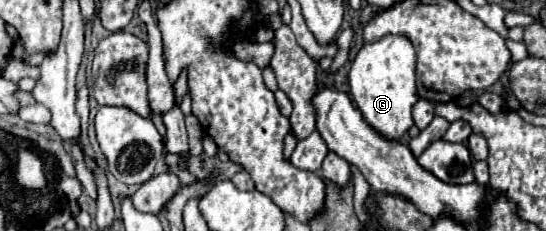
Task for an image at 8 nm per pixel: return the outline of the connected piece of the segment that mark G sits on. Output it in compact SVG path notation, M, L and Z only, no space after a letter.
M387 35L375 43L365 43L351 65L349 87L365 123L385 139L399 141L413 127L411 107L419 99L415 87L415 49L409 39Z

